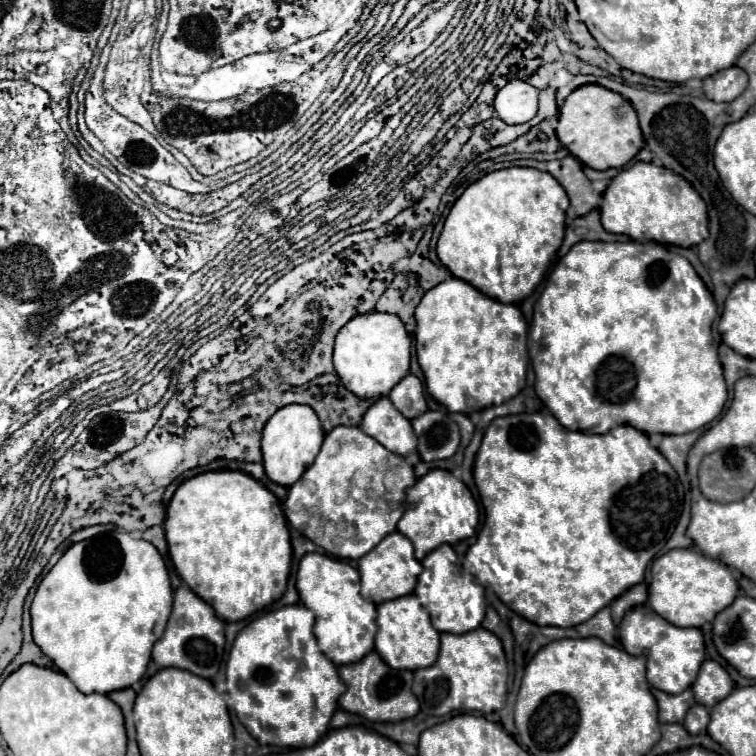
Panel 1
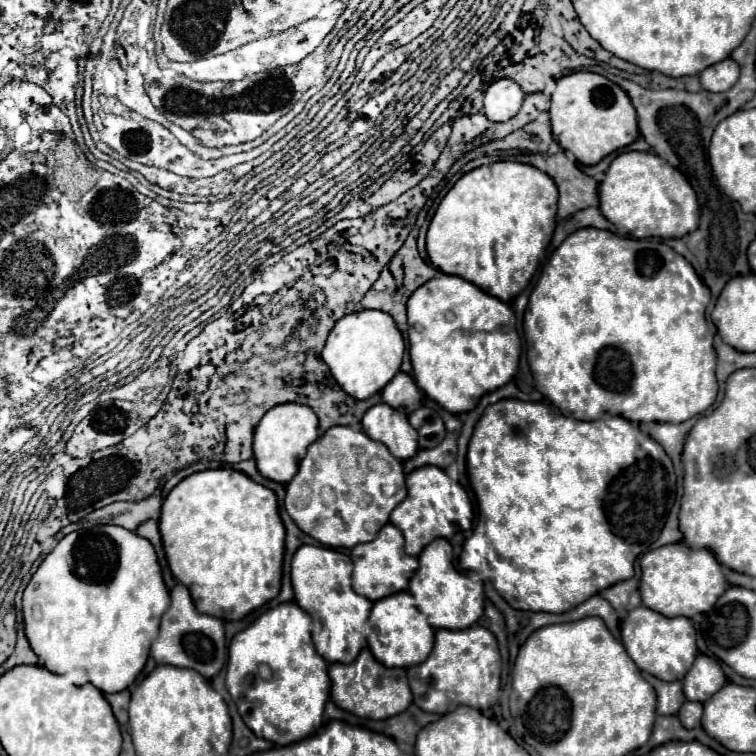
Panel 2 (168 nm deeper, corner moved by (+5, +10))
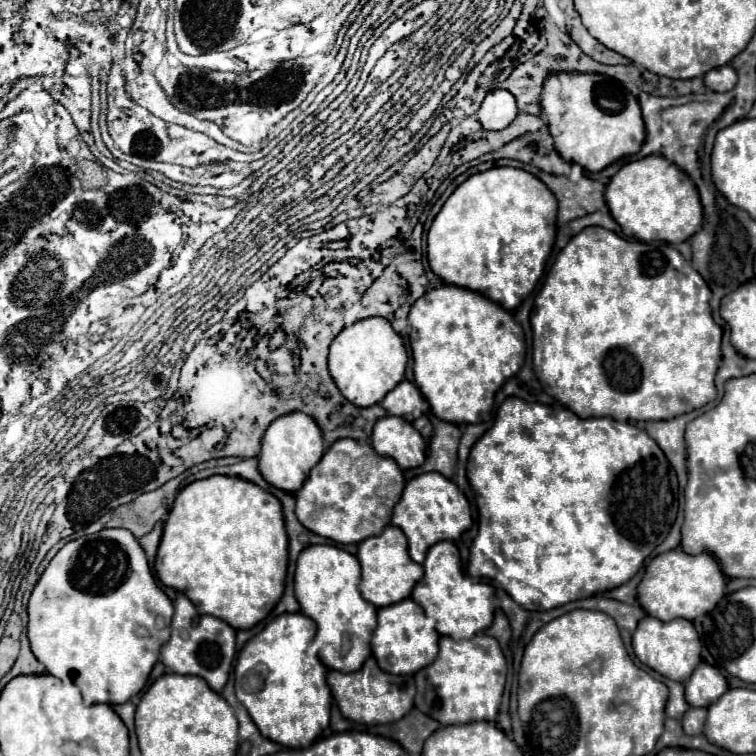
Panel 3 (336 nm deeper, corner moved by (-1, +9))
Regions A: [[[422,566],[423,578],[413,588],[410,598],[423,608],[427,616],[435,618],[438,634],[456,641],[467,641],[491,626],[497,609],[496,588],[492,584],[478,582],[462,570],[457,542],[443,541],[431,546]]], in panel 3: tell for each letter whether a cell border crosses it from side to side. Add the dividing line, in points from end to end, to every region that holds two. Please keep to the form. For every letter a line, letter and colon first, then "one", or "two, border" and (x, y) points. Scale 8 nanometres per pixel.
A: one

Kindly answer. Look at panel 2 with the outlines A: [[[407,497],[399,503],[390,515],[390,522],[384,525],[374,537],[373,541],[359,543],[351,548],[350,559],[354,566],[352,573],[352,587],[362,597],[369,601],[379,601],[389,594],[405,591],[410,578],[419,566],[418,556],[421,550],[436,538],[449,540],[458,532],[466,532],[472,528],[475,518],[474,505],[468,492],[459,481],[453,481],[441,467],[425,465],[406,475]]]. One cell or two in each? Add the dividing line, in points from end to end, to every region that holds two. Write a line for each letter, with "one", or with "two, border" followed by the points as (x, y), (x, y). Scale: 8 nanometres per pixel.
A: two, border (389, 522), (402, 534), (404, 550), (417, 557)

